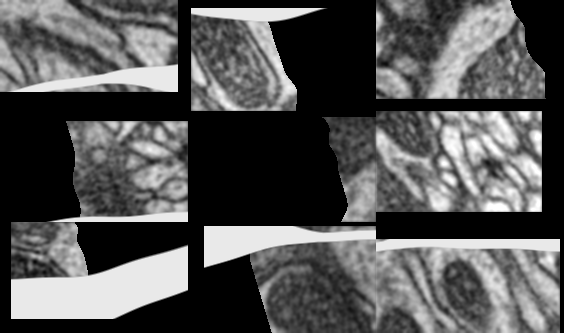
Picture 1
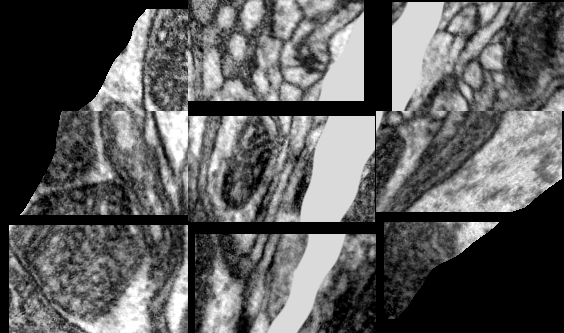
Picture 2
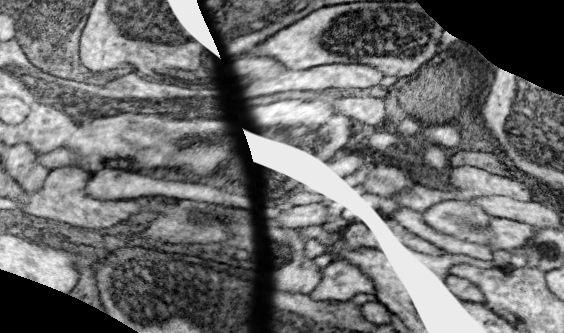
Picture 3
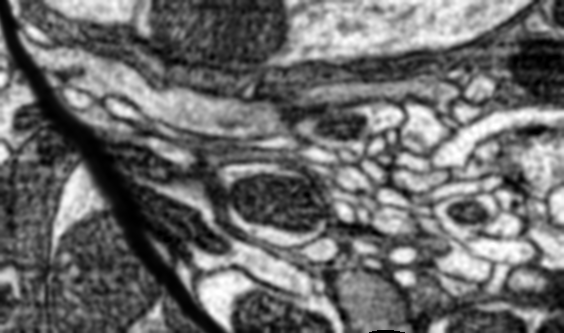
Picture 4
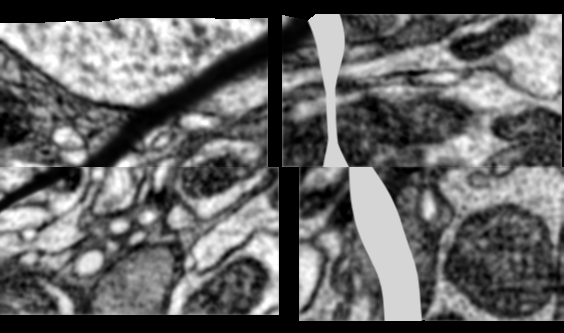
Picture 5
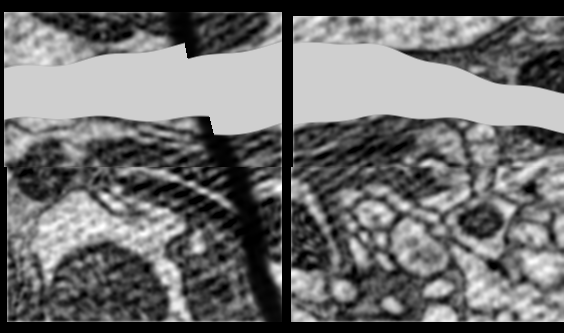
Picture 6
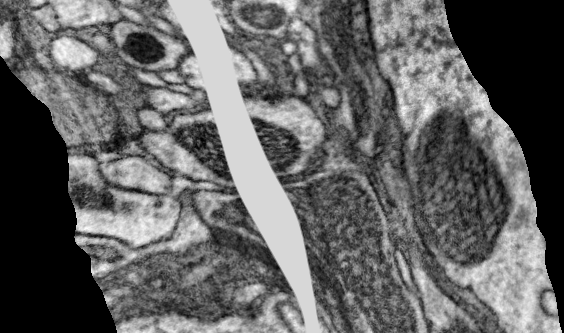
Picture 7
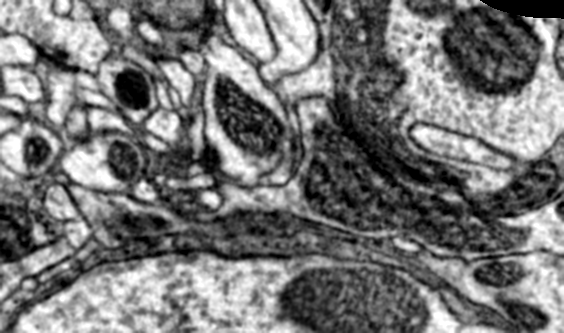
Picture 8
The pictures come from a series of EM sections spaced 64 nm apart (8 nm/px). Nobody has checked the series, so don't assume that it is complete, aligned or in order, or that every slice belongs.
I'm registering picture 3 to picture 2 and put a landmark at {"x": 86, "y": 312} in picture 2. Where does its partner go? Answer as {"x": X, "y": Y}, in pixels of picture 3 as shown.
{"x": 107, "y": 19}

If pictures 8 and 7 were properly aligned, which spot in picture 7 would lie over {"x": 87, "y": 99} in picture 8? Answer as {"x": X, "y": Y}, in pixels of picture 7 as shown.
{"x": 139, "y": 1}

